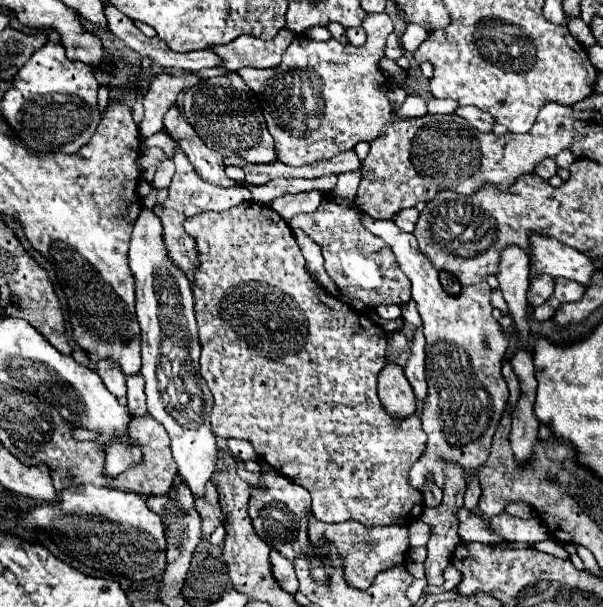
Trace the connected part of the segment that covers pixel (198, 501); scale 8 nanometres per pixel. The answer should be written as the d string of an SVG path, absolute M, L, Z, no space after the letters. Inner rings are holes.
M209 479L205 495L195 497L195 509L201 515L203 539L209 539L209 535L215 531L215 527L223 525L223 521L225 521L225 515L223 515L221 505L219 505L219 491L217 491L213 479Z

